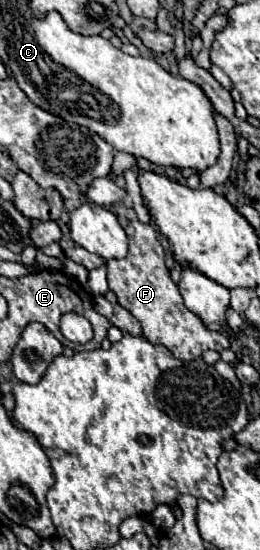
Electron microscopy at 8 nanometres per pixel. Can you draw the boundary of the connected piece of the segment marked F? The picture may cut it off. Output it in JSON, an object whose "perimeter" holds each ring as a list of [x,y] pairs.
{"perimeter":[[[133,220],[125,232],[129,238],[127,256],[123,260],[107,262],[109,290],[113,290],[119,304],[139,320],[143,336],[151,344],[165,346],[179,360],[193,360],[193,312],[183,306],[179,288],[169,276],[169,270],[163,262],[165,250],[159,242],[157,230],[151,224]]]}

